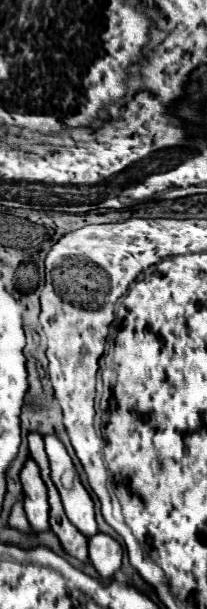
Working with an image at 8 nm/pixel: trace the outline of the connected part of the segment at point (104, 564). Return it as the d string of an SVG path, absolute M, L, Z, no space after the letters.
M96 533L88 537L88 549L90 549L90 561L94 563L102 579L110 579L120 569L122 545L114 537L106 533Z

